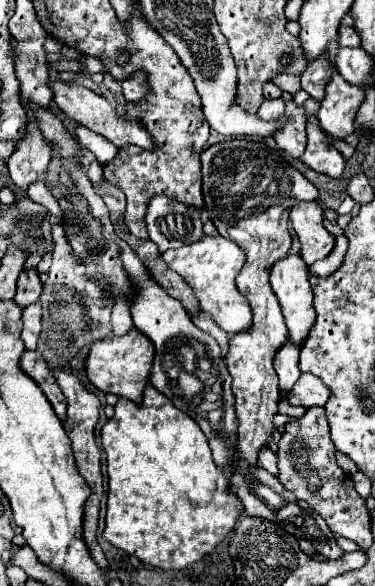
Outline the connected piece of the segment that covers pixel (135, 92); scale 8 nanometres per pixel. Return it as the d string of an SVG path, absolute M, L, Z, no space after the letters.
M135 72L135 76L131 76L129 80L123 82L123 96L125 100L141 100L147 94L147 80L143 80L143 72Z

